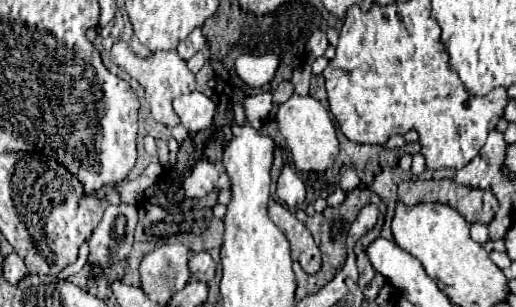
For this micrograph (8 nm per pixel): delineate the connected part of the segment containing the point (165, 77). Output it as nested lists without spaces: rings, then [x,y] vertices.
[[[118,41],[118,43],[114,43],[114,47],[112,47],[112,51],[110,51],[110,61],[112,61],[114,65],[118,65],[120,69],[124,69],[130,77],[134,77],[134,79],[144,87],[144,91],[146,91],[146,101],[148,101],[148,105],[150,105],[150,113],[152,113],[152,117],[154,117],[158,123],[168,125],[168,127],[176,127],[176,125],[180,123],[178,115],[176,115],[174,109],[172,109],[172,101],[174,101],[176,97],[180,97],[184,91],[186,91],[186,93],[194,91],[196,81],[194,81],[194,73],[186,67],[186,63],[178,57],[176,51],[154,51],[152,57],[140,59],[140,57],[136,57],[136,55],[128,49],[128,45],[124,45],[124,41]]]

